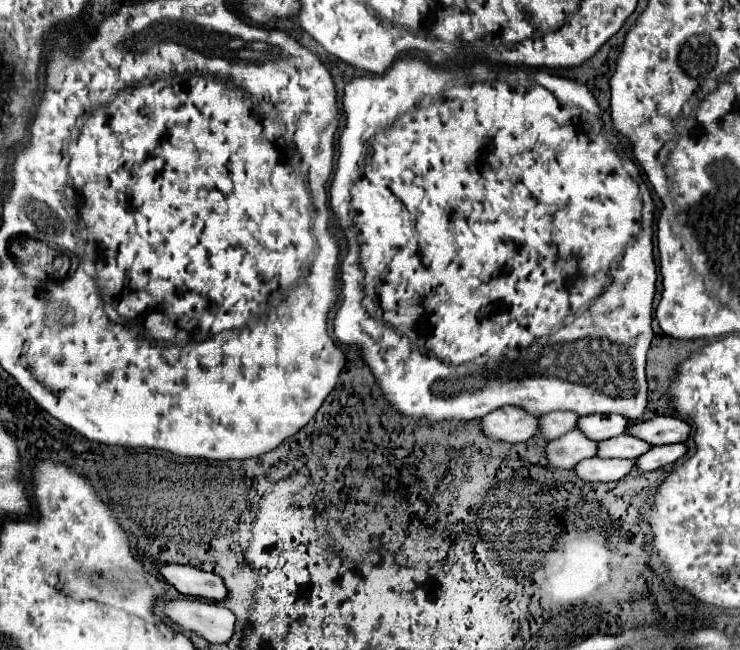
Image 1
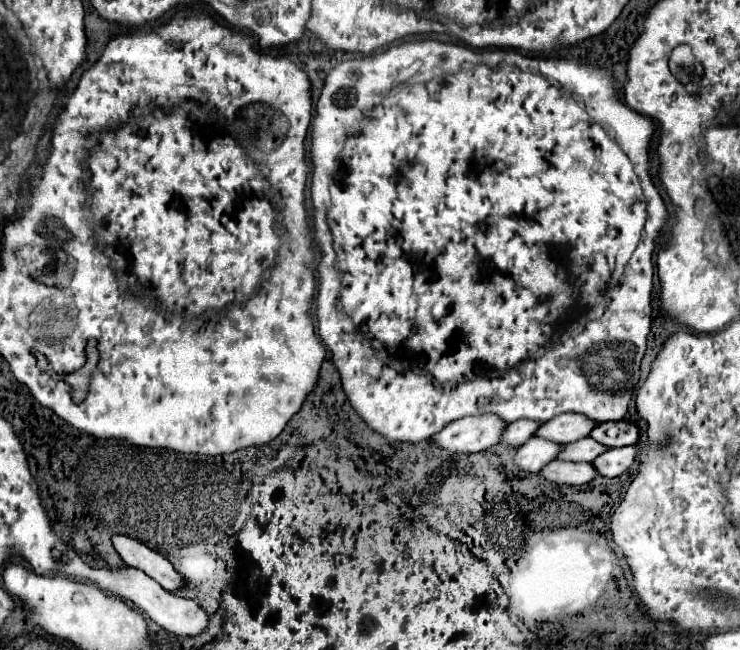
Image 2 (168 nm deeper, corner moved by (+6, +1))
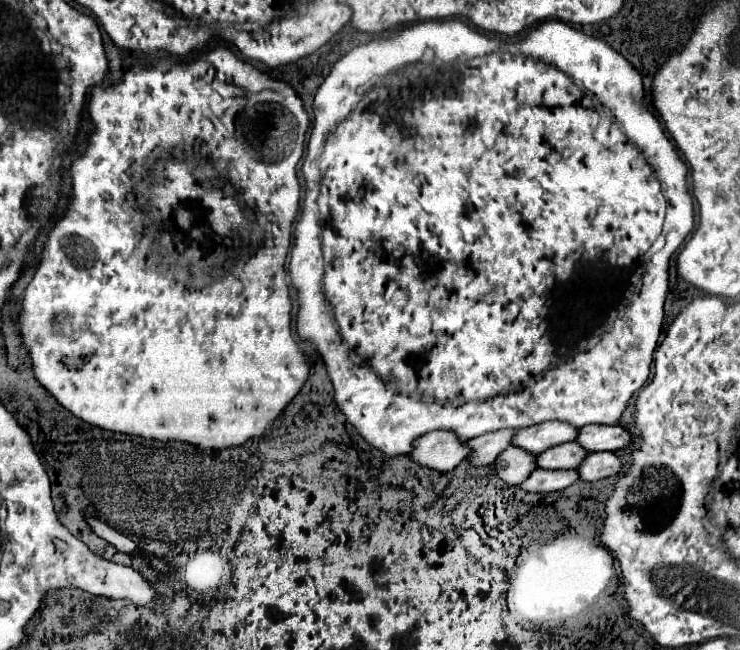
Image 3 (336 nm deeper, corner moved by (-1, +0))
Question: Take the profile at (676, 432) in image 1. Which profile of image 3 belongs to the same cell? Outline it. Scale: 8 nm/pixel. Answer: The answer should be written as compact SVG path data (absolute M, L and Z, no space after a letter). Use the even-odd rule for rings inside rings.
M583 426L579 428L577 442L587 452L615 452L631 444L631 434L623 426Z

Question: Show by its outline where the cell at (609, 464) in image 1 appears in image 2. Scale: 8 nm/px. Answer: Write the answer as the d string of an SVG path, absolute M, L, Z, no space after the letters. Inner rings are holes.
M556 459L554 463L546 463L540 475L546 481L558 485L584 485L596 477L596 471L590 463L570 463Z

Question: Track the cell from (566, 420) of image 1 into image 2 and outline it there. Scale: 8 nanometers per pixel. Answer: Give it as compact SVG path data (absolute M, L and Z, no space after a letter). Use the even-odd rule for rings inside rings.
M530 419L514 421L514 423L506 425L506 433L502 433L500 443L508 445L508 447L520 447L522 443L526 443L534 435L538 425L542 425L542 423L540 421L530 421Z

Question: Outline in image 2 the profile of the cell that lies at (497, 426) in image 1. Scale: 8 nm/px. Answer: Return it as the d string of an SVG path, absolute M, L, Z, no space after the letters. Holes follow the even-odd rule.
M480 415L480 417L464 417L454 423L448 423L432 441L448 451L448 453L478 453L500 441L506 423L496 415Z

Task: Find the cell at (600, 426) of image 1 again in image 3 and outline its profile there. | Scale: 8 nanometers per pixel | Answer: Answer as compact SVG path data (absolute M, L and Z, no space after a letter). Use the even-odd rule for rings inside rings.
M549 420L549 422L537 424L537 426L519 430L517 436L513 438L513 446L521 446L533 454L541 454L547 448L553 448L557 444L577 440L577 432L579 432L579 428L575 428L569 422Z

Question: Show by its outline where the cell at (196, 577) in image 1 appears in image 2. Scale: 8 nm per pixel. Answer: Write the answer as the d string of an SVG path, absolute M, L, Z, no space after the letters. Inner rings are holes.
M114 535L112 545L126 565L144 571L148 577L160 583L166 591L174 591L184 585L180 573L172 567L172 563L160 553L154 553L152 549L148 549L144 543L124 535Z

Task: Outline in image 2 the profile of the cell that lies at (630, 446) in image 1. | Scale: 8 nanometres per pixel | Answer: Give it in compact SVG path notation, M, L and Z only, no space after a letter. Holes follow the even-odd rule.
M584 437L580 441L568 443L562 447L562 455L558 455L560 461L580 461L580 463L592 463L592 459L596 459L602 451L606 451L604 445L600 445L598 441Z

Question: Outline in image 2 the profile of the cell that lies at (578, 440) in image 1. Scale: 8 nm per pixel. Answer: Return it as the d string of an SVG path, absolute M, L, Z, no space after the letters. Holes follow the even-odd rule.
M530 437L524 445L516 449L514 463L526 471L526 473L538 473L546 463L554 461L556 455L560 453L562 445L540 439L540 437Z

